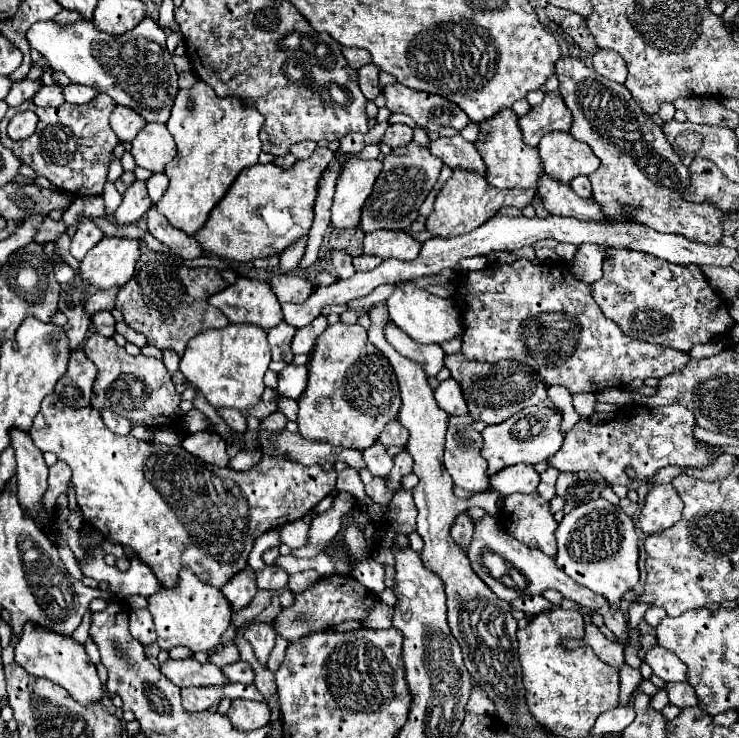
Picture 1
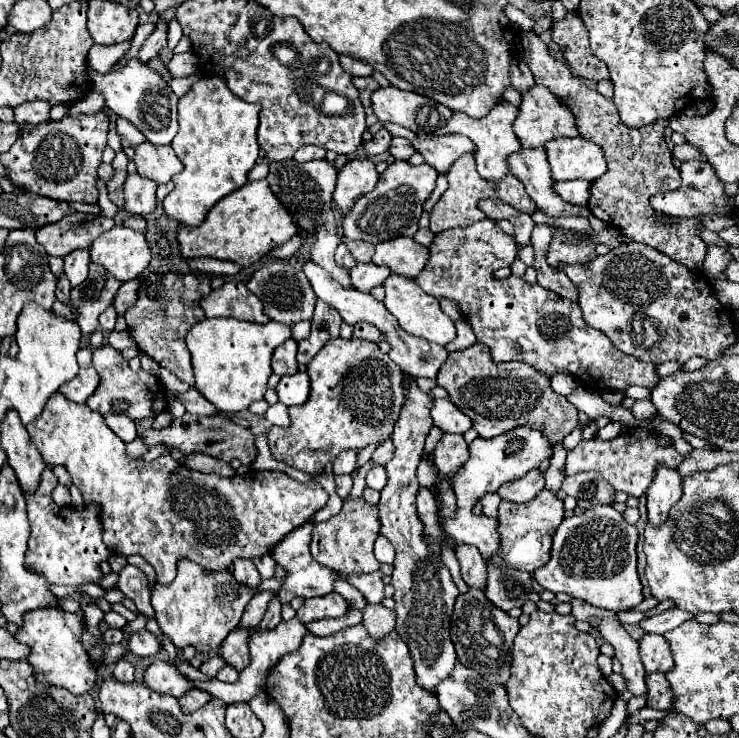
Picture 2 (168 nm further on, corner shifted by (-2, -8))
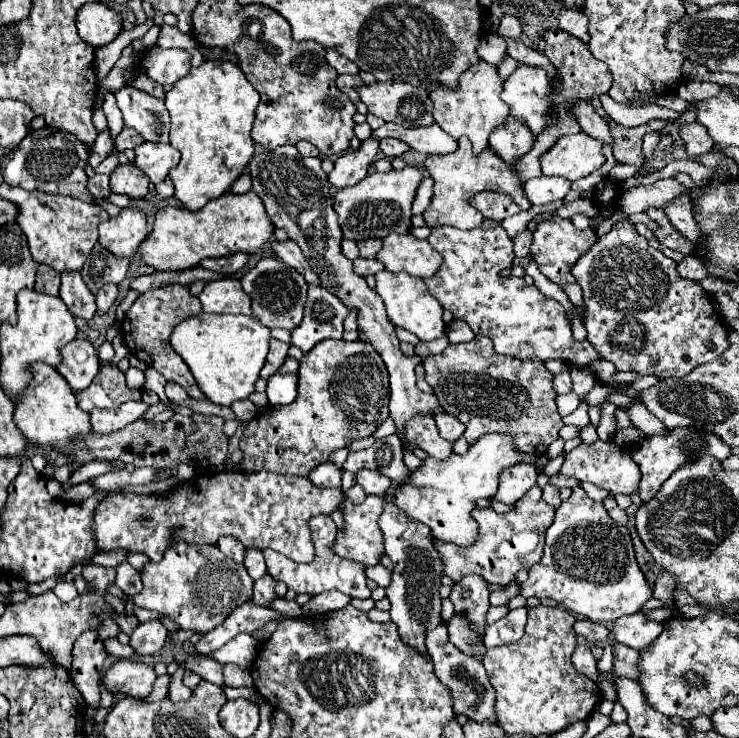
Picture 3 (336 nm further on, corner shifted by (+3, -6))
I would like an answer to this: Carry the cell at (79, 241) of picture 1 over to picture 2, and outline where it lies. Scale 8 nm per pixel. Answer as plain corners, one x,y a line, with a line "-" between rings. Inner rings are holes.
89,249
71,251
65,257
65,275
69,277
73,287
83,283
83,279
87,277
87,271
89,271

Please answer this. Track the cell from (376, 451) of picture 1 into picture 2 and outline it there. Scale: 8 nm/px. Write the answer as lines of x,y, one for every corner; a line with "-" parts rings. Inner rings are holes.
373,467
369,473
367,473
367,485
381,491
387,483
387,475
385,475
385,467

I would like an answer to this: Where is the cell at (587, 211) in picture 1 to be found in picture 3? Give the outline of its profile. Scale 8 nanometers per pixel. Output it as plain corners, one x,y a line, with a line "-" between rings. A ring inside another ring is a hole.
508,115
508,121
504,121
504,125
498,125
488,141
490,147
496,149
498,157
512,165
518,157
530,151
534,137
532,133
528,133
528,125
520,125
520,121
512,121
512,117

